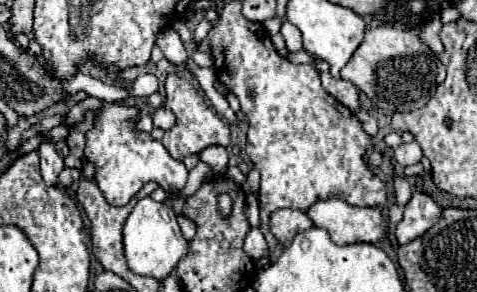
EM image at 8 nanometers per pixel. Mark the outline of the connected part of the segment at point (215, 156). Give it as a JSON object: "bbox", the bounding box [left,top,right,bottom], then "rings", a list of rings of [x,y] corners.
{"bbox":[200,146,228,176],"rings":[[[212,146],[200,152],[200,160],[212,168],[216,176],[224,176],[228,172],[228,152],[222,146]]]}

